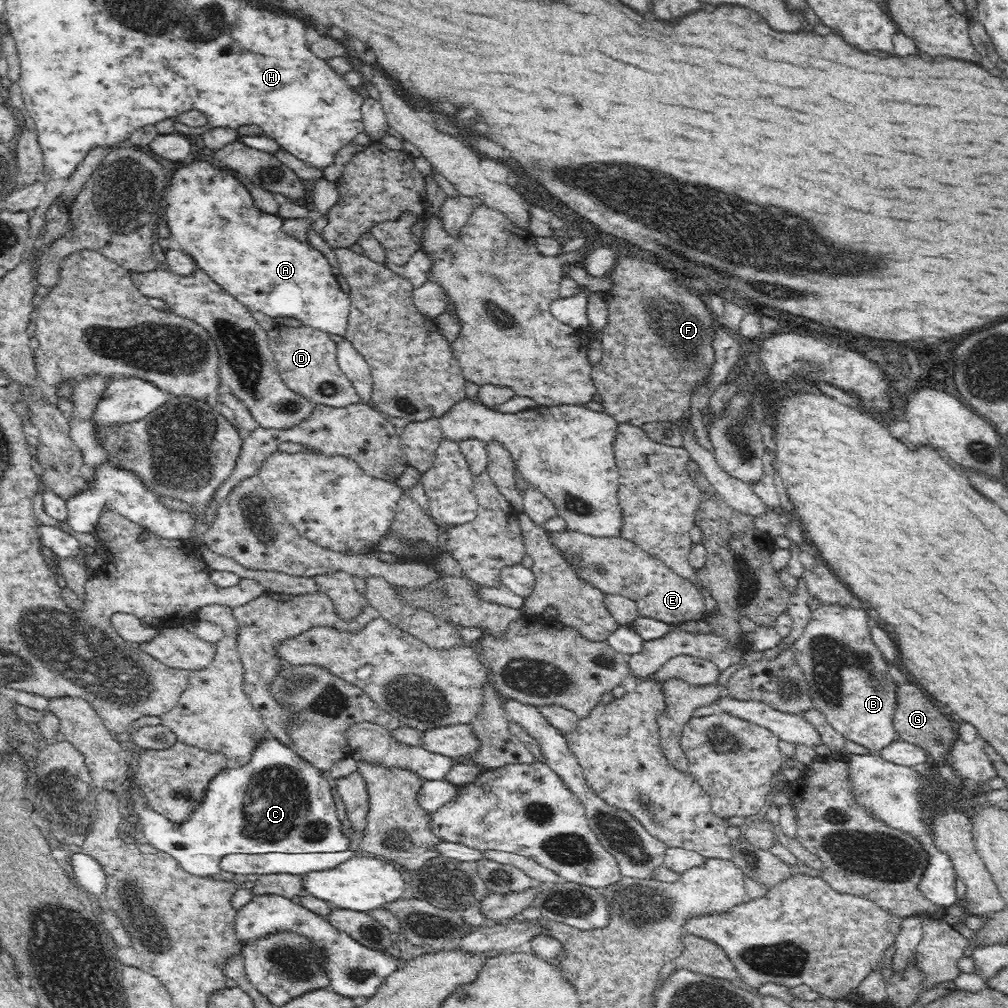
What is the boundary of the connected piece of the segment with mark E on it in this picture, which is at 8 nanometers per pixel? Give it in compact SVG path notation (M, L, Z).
M552 534L550 540L559 547L561 554L574 552L578 555L583 565L574 567L574 570L580 579L590 583L596 590L603 590L606 595L620 594L633 600L641 616L672 624L688 623L689 619L707 619L710 616L698 589L691 581L676 574L666 563L633 542L620 536L598 538L587 534Z

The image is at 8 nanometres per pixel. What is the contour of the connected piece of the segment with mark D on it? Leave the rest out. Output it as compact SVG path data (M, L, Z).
M277 325L268 331L268 342L280 377L288 388L315 405L346 407L363 403L336 358L336 344L327 332L301 325Z

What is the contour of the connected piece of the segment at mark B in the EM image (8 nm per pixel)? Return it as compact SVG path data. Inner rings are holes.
M820 603L816 612L811 614L802 638L794 644L794 653L796 664L803 672L804 681L810 690L813 708L824 714L836 732L843 734L850 742L866 746L873 754L898 740L894 712L898 706L896 698L900 691L899 684L896 678L890 676L886 660L871 638L868 614L864 610L840 608L840 604L836 603Z

